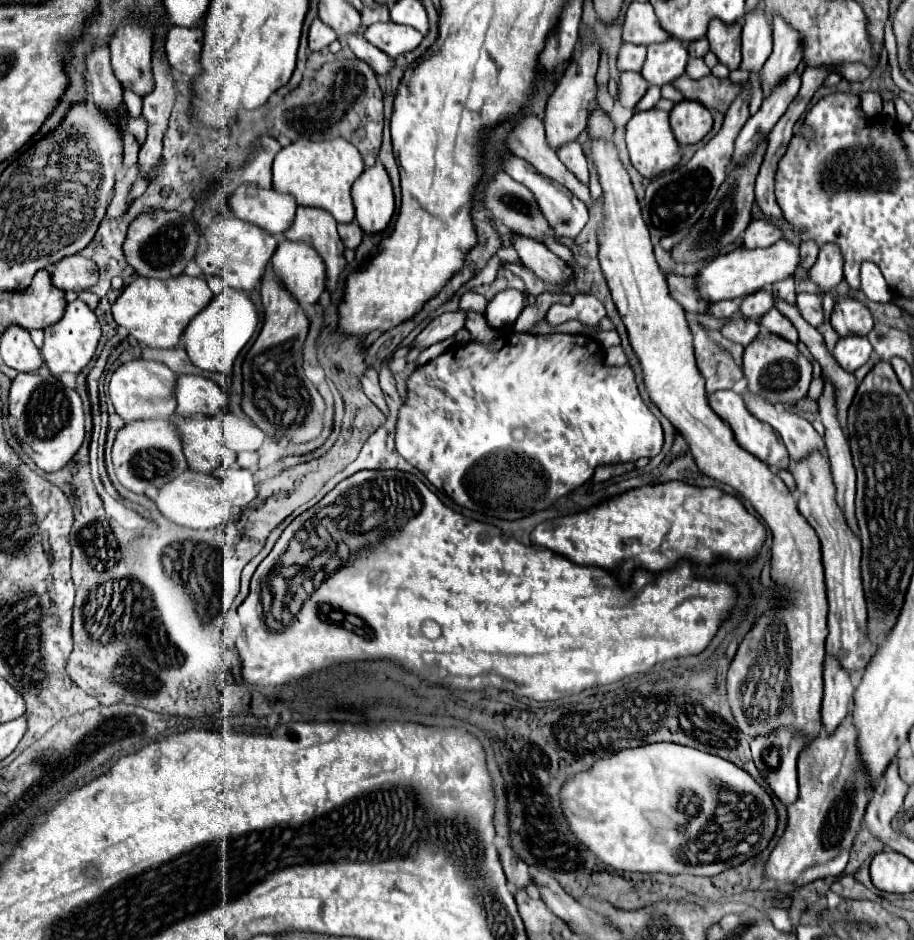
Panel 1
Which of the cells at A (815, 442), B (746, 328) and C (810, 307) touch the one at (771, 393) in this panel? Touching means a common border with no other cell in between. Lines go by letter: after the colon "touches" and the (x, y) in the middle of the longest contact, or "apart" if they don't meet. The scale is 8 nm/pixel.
A: touches (763, 398)
B: touches (753, 339)
C: apart

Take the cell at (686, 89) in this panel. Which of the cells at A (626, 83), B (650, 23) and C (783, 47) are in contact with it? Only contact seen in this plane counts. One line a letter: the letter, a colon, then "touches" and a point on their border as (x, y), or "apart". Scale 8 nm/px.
A: apart
B: apart
C: apart

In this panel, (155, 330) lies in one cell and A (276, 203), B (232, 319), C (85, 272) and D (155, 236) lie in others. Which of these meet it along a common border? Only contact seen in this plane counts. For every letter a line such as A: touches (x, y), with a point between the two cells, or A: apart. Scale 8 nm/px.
A: apart
B: touches (195, 315)
C: apart
D: touches (158, 278)

